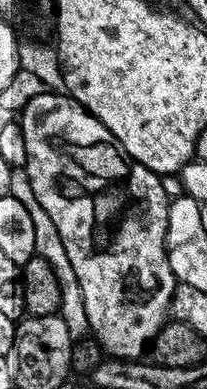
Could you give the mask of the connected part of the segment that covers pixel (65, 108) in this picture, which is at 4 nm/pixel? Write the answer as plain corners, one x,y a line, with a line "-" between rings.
64,92
34,96
19,111
18,125
25,141
26,173
30,188
54,220
62,244
66,244
67,265
80,285
84,314
100,346
113,359
140,360
156,334
166,325
172,308
172,294
178,285
168,263
166,228
170,199
160,183
161,175
134,162
121,150
113,134

